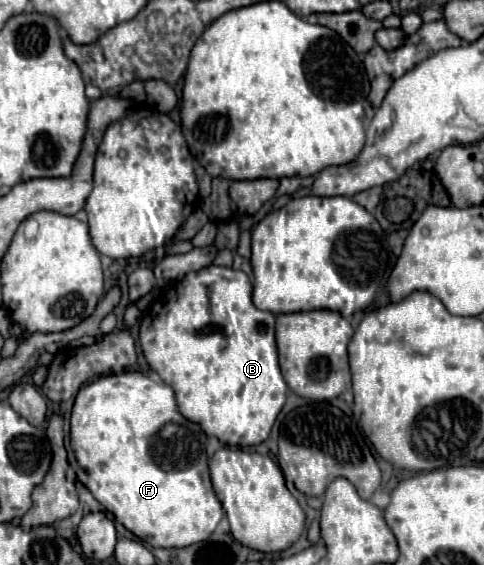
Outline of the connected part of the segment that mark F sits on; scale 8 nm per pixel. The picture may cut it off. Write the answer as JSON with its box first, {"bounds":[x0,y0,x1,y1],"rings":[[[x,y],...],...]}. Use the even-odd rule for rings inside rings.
{"bounds":[69,370,223,549],"rings":[[[126,370],[118,374],[101,375],[95,381],[83,385],[71,411],[69,438],[75,456],[69,464],[75,470],[77,479],[101,505],[105,505],[107,511],[113,513],[121,525],[125,525],[136,538],[149,543],[151,547],[173,549],[205,541],[221,521],[223,507],[213,493],[207,469],[207,435],[197,425],[191,425],[183,419],[177,409],[173,389],[165,385],[155,372]],[[167,423],[187,427],[177,429],[163,455],[157,453],[157,437]]]}

